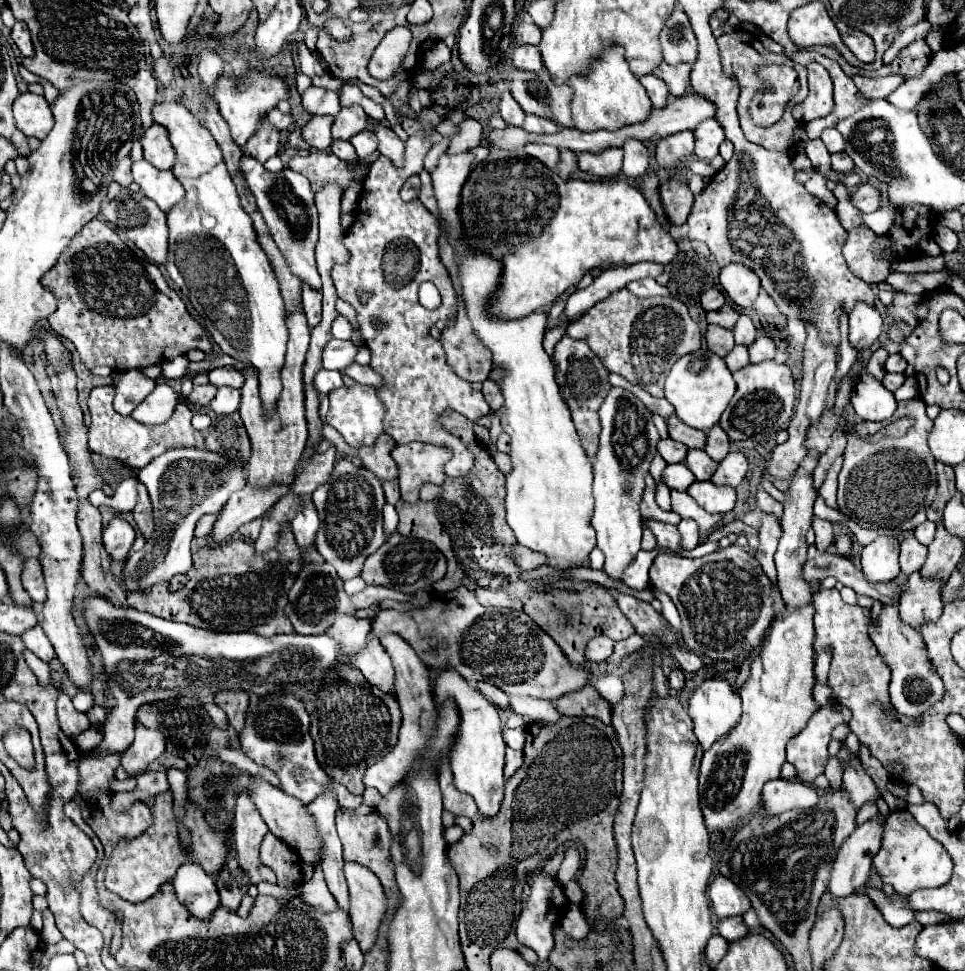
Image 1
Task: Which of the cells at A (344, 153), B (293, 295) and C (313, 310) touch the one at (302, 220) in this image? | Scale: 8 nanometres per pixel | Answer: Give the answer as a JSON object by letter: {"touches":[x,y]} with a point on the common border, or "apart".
{"A":"apart","B":{"touches":[288,266]},"C":{"touches":[310,287]}}

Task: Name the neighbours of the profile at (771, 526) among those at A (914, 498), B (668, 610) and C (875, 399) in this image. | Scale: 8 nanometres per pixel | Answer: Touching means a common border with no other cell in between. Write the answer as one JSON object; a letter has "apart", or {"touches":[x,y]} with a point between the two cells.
{"A":"apart","B":"apart","C":"apart"}

